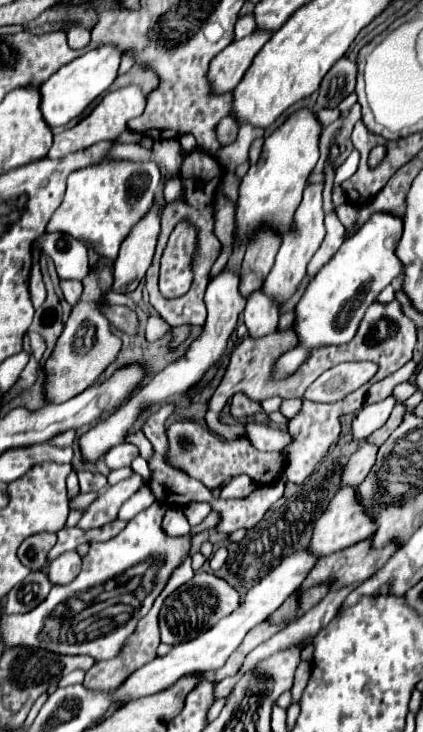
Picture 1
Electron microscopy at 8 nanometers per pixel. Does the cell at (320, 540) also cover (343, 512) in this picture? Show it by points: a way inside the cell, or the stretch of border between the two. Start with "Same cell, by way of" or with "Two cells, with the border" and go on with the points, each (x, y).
Same cell, by way of (336, 530)

